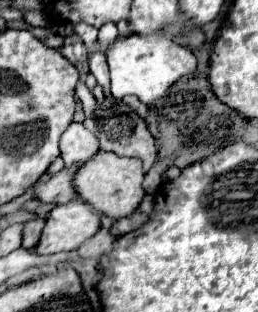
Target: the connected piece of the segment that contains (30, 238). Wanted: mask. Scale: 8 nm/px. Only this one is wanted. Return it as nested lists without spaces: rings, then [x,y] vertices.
[[[35,218],[35,220],[25,222],[21,248],[33,248],[33,246],[39,242],[39,234],[41,234],[41,230],[43,230],[43,222],[45,222],[43,218]]]

